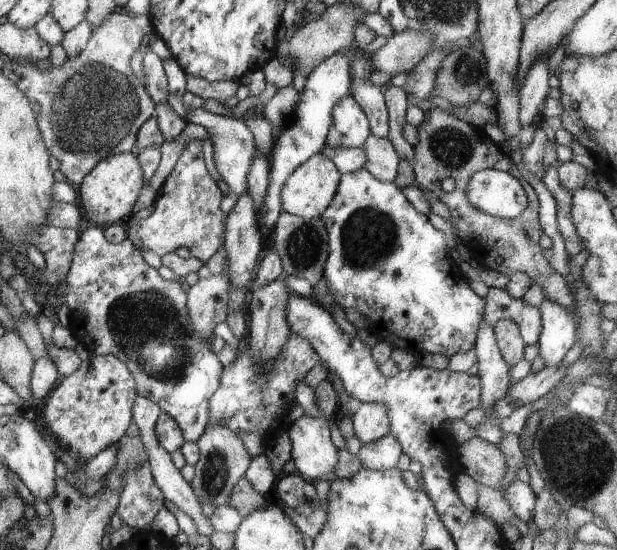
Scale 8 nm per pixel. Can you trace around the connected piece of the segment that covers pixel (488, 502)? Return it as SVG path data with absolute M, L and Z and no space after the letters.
M477 484L478 499L476 510L488 517L497 527L502 530L504 524L514 524L521 534L528 533L528 525L522 519L519 519L512 510L512 507L506 502L503 492L500 489L487 487Z

